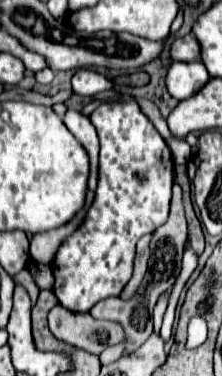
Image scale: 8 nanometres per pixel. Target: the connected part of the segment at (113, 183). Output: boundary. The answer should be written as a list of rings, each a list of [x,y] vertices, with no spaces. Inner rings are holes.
[[[133,96],[125,98],[123,102],[101,102],[89,116],[91,124],[95,126],[101,142],[99,154],[99,184],[95,198],[85,214],[83,224],[67,236],[53,262],[51,270],[55,276],[53,292],[61,306],[73,312],[89,312],[99,300],[109,296],[119,296],[123,286],[129,282],[133,272],[133,258],[135,258],[135,244],[141,236],[155,232],[169,214],[171,202],[171,186],[173,186],[173,160],[171,152],[153,126],[153,122],[141,112],[139,104]]]

